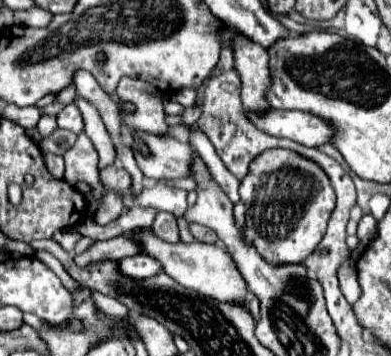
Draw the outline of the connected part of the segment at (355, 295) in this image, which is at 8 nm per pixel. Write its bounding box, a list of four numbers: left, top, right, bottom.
[337,260,361,302]

